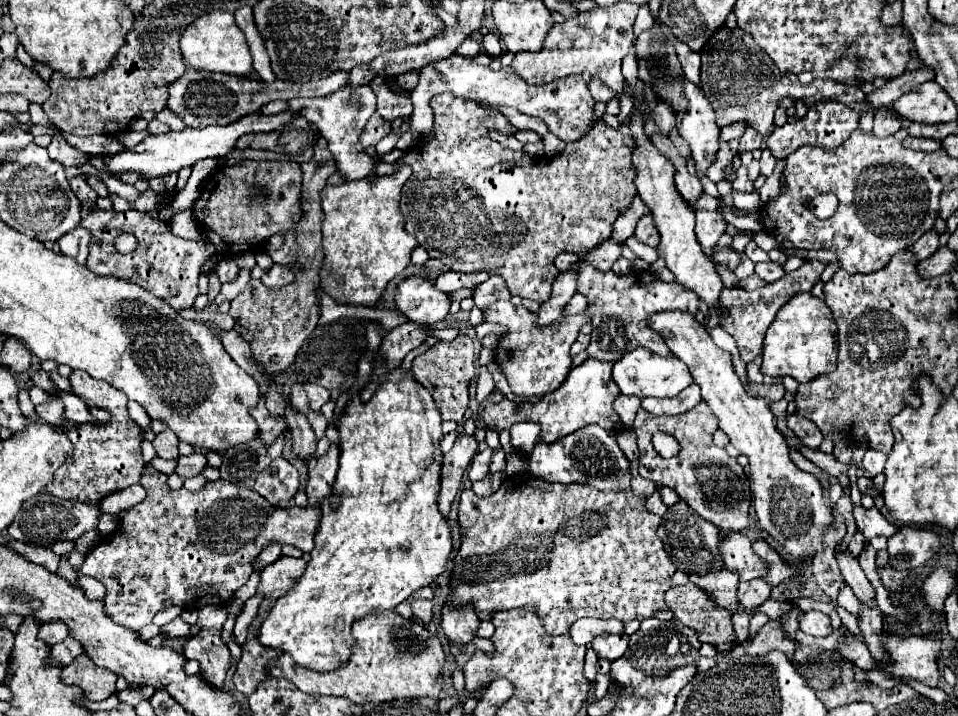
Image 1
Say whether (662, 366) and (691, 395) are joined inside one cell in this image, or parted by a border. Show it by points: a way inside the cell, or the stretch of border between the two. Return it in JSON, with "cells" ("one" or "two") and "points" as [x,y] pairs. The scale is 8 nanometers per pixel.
{"cells":"two","points":[[642,400],[645,397],[677,397],[681,391],[684,391],[694,382]]}

